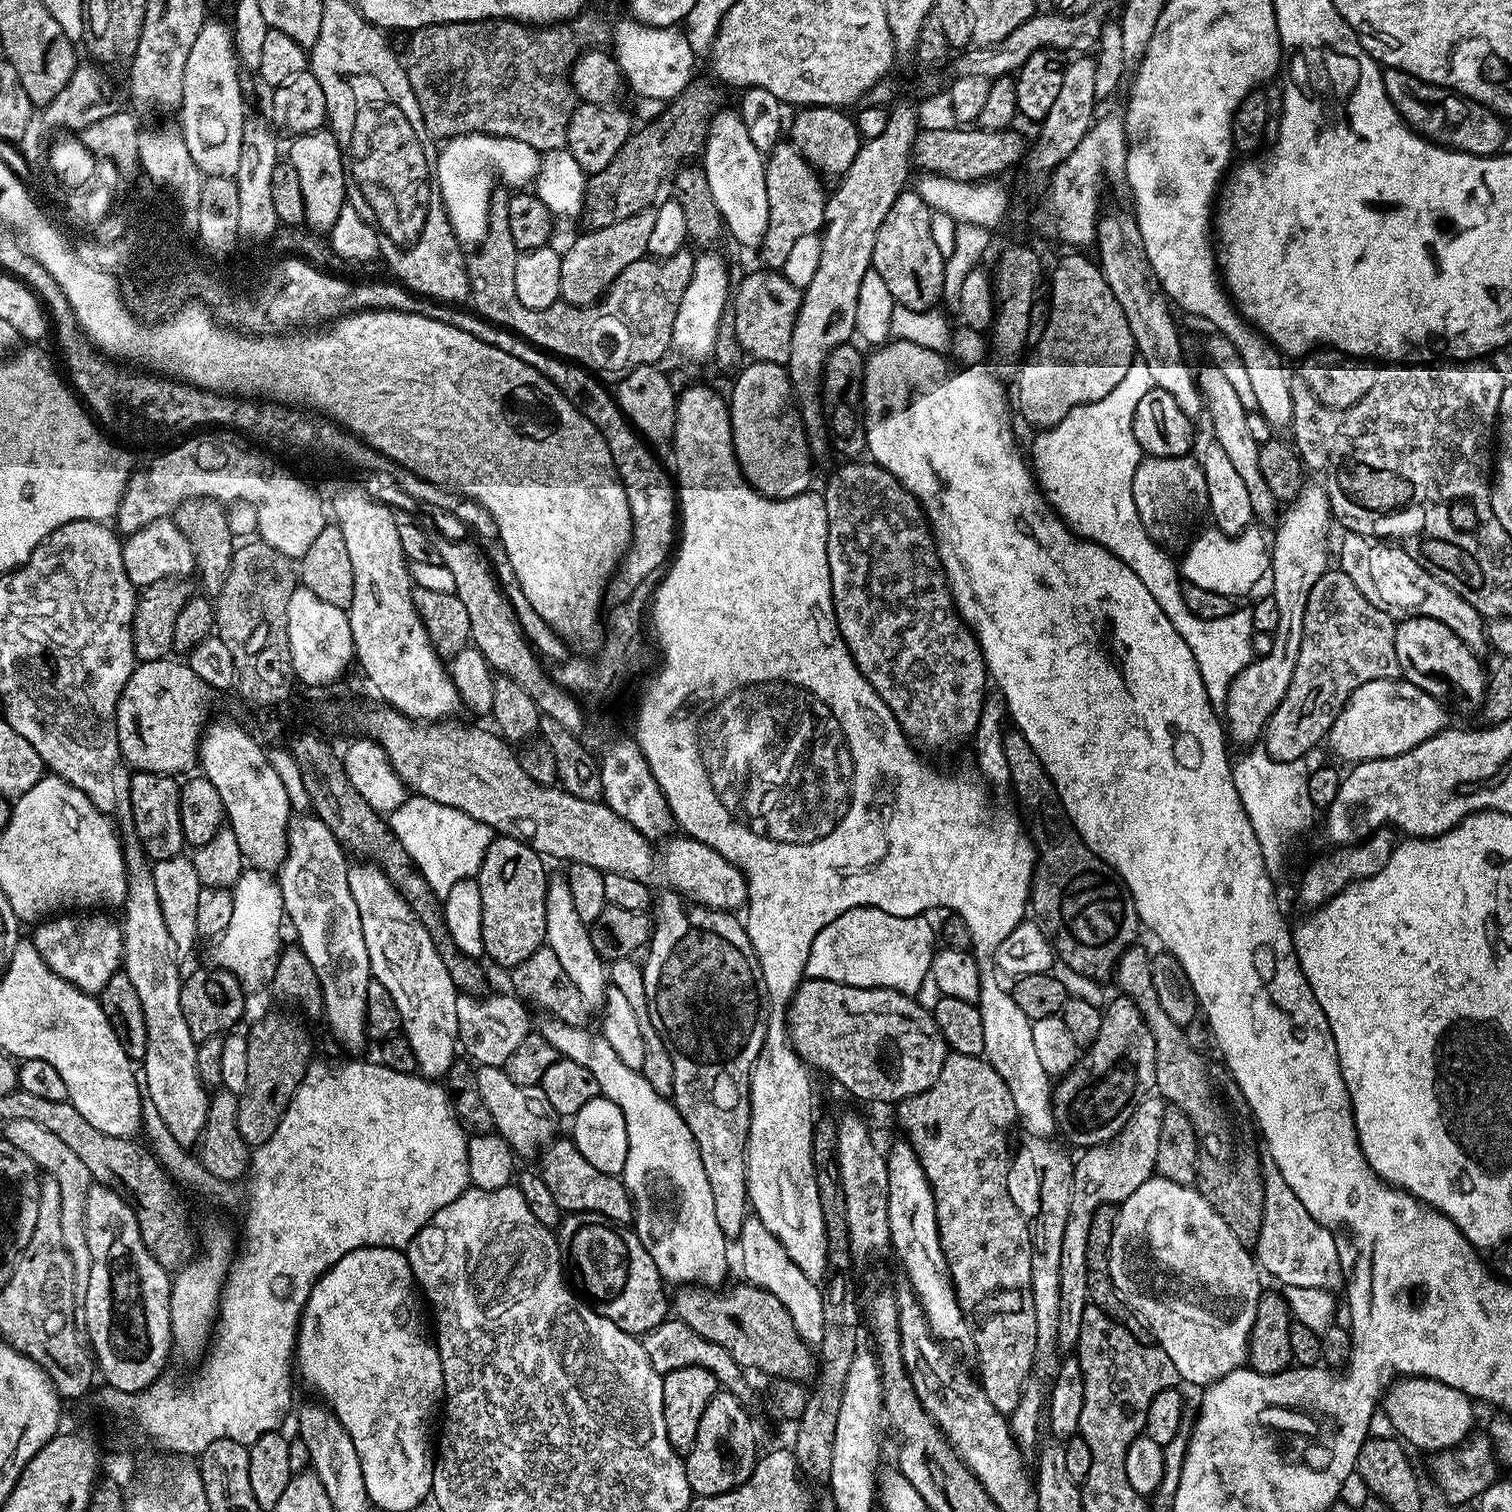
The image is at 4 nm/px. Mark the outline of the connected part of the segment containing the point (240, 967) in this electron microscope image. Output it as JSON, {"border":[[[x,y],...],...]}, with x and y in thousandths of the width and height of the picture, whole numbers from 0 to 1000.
{"border":[[[171,575],[161,576],[155,586],[153,593],[155,605],[152,607],[152,612],[149,612],[148,617],[140,625],[140,637],[155,644],[162,657],[167,657],[179,649],[185,635],[185,608],[187,611],[188,608],[188,597],[185,584]]]}

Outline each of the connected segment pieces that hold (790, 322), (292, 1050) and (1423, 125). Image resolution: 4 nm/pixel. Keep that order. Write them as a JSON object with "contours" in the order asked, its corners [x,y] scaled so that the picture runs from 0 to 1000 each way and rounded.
{"contours":[[[[505,179],[497,180],[489,185],[489,188],[486,188],[485,195],[483,196],[483,202],[487,210],[487,226],[489,232],[493,236],[498,239],[512,239],[521,241],[522,237],[522,224],[525,221],[525,213],[529,204],[530,191],[526,190],[519,182],[513,179]]],[[[180,669],[178,672],[173,673],[172,677],[167,679],[167,685],[163,686],[163,721],[157,725],[157,750],[160,750],[160,753],[165,758],[172,757],[179,753],[179,750],[181,750],[187,737],[189,737],[189,731],[192,731],[193,725],[204,709],[204,704],[208,700],[206,688],[204,686],[203,681],[195,675],[195,671],[193,672]]],[[[918,45],[915,48],[915,56],[919,67],[923,71],[923,75],[935,87],[940,88],[942,92],[976,103],[989,103],[993,100],[996,88],[995,80],[982,69],[972,66],[957,57],[944,56],[923,45]]]]}

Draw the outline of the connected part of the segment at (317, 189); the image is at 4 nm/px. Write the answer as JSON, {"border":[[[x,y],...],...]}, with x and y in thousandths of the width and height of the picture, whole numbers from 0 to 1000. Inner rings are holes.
{"border":[[[216,84],[210,87],[200,89],[192,93],[189,104],[197,114],[197,120],[200,125],[200,136],[201,137],[201,148],[207,154],[219,154],[224,142],[229,137],[229,115],[226,110],[226,102],[222,90]]]}

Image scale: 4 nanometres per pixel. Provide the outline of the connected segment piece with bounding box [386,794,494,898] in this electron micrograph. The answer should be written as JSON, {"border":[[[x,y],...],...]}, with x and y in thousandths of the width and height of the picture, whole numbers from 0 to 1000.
{"border":[[[274,525],[271,526],[263,536],[256,538],[255,542],[262,556],[275,571],[289,594],[296,593],[303,583],[317,580],[319,567],[327,555],[325,548],[311,541],[311,538],[306,538],[306,536],[300,536],[300,533],[292,533],[292,530]]]}

